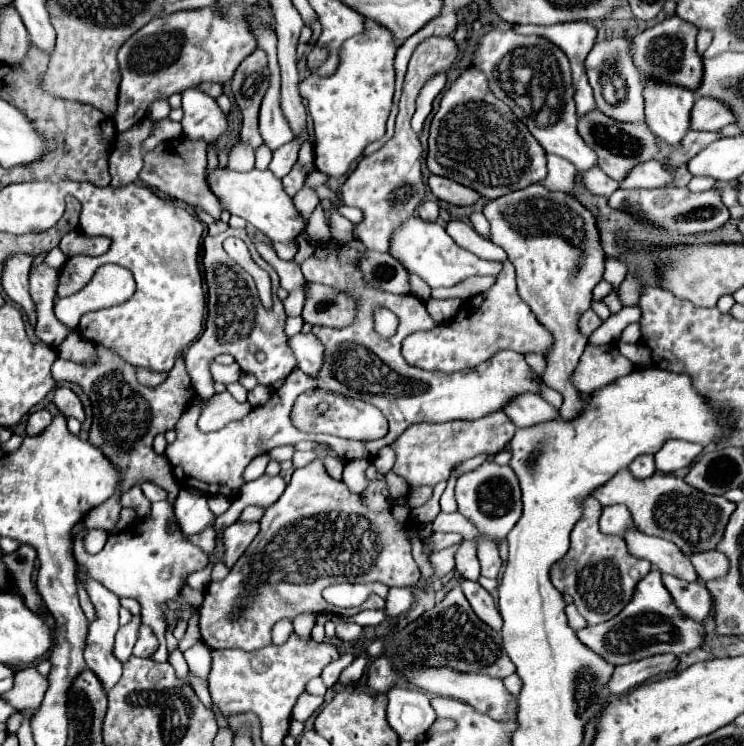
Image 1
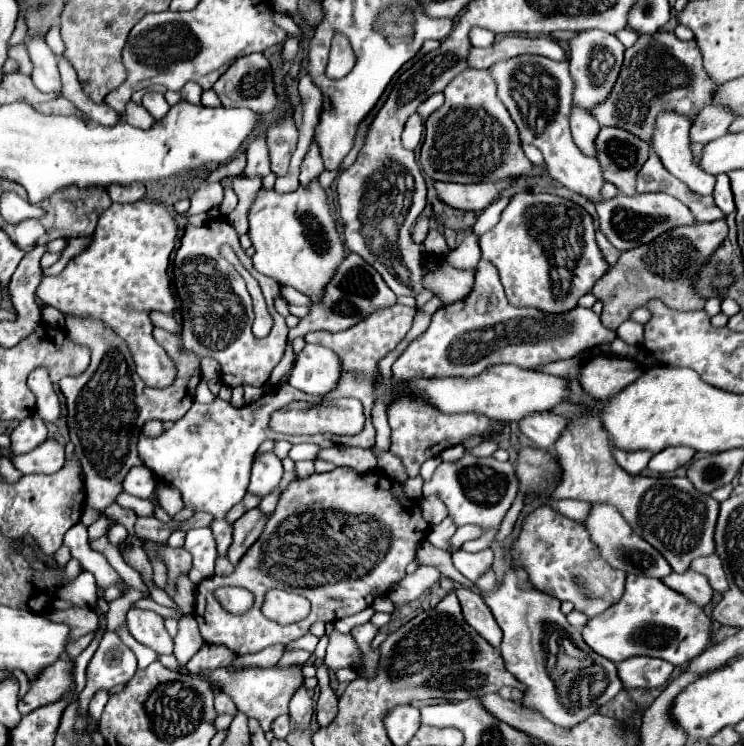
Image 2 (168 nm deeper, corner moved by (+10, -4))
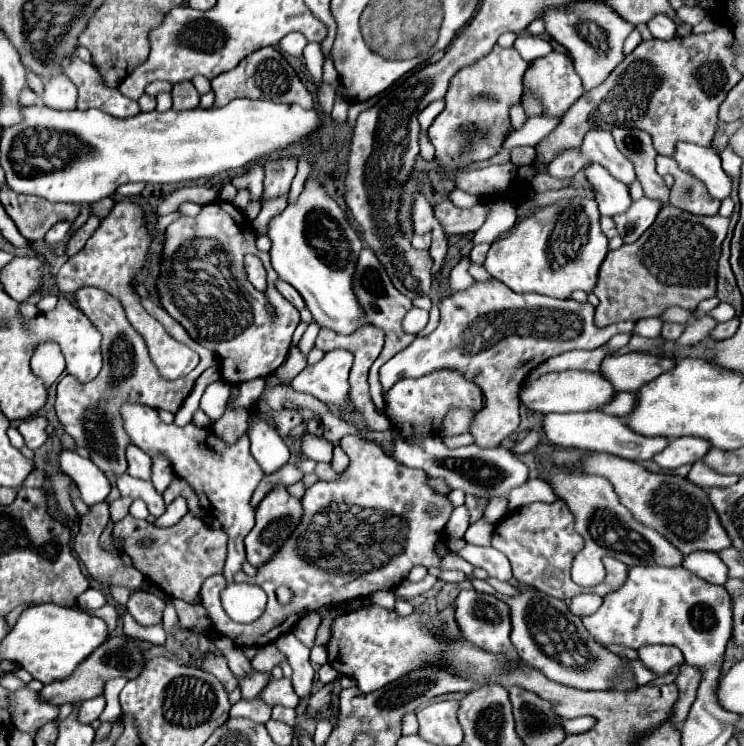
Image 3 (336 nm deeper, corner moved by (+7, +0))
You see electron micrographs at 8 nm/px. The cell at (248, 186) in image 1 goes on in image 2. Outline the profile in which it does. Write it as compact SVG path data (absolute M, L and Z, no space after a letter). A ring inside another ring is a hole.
M314 178L308 186L300 186L298 190L290 194L276 194L274 190L260 190L256 196L256 202L250 208L248 222L250 222L250 240L252 240L252 246L256 248L256 254L252 256L254 268L274 278L282 286L292 286L298 292L306 294L310 298L310 304L320 304L324 296L324 288L336 274L336 268L344 260L346 252L344 252L344 238L338 234L338 230L334 232L336 222L330 216L328 194L320 186L318 178Z

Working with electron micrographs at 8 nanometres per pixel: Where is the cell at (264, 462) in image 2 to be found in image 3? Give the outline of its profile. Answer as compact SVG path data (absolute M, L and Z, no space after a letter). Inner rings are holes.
M251 422L249 438L251 438L251 454L257 460L263 474L273 474L287 464L289 448L285 446L279 432L265 426L265 422Z

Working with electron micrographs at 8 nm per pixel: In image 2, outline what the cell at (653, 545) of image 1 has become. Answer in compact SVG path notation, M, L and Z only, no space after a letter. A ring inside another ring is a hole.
M604 502L602 504L590 504L588 518L584 520L582 526L588 528L588 534L590 534L592 542L600 550L600 558L604 558L612 568L624 570L628 574L654 576L654 578L664 578L664 576L668 576L672 572L666 558L654 546L650 546L646 540L642 540L628 526L628 522L620 516L620 512L616 508L612 508L610 504L604 504Z

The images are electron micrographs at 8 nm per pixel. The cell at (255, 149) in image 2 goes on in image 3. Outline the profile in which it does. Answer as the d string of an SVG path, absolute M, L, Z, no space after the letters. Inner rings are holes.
M253 166L251 170L239 174L233 178L233 186L235 188L247 188L251 192L251 200L257 200L259 194L263 194L263 178L265 178L265 170L263 166Z

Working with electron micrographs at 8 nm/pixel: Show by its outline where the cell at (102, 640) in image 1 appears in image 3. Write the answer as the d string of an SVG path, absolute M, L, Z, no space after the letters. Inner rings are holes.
M105 696L83 700L81 706L79 706L79 720L83 724L91 724L93 720L99 718L99 714L103 712L103 708L105 708Z

